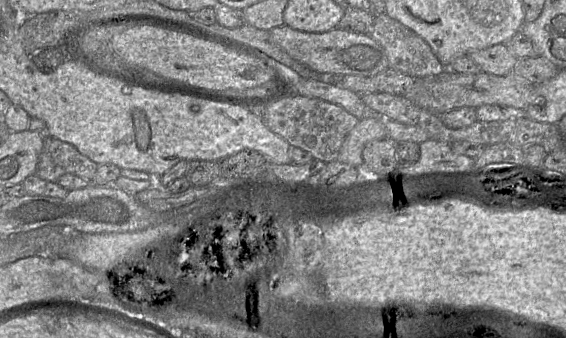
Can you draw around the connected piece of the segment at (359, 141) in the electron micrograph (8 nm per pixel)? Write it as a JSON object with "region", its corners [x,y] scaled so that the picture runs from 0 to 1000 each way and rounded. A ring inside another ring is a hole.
{"region":[[[670,349],[634,352],[627,376],[610,405],[594,473],[633,494],[641,485],[640,450],[645,429],[654,417],[680,408],[684,408],[682,382]]]}

